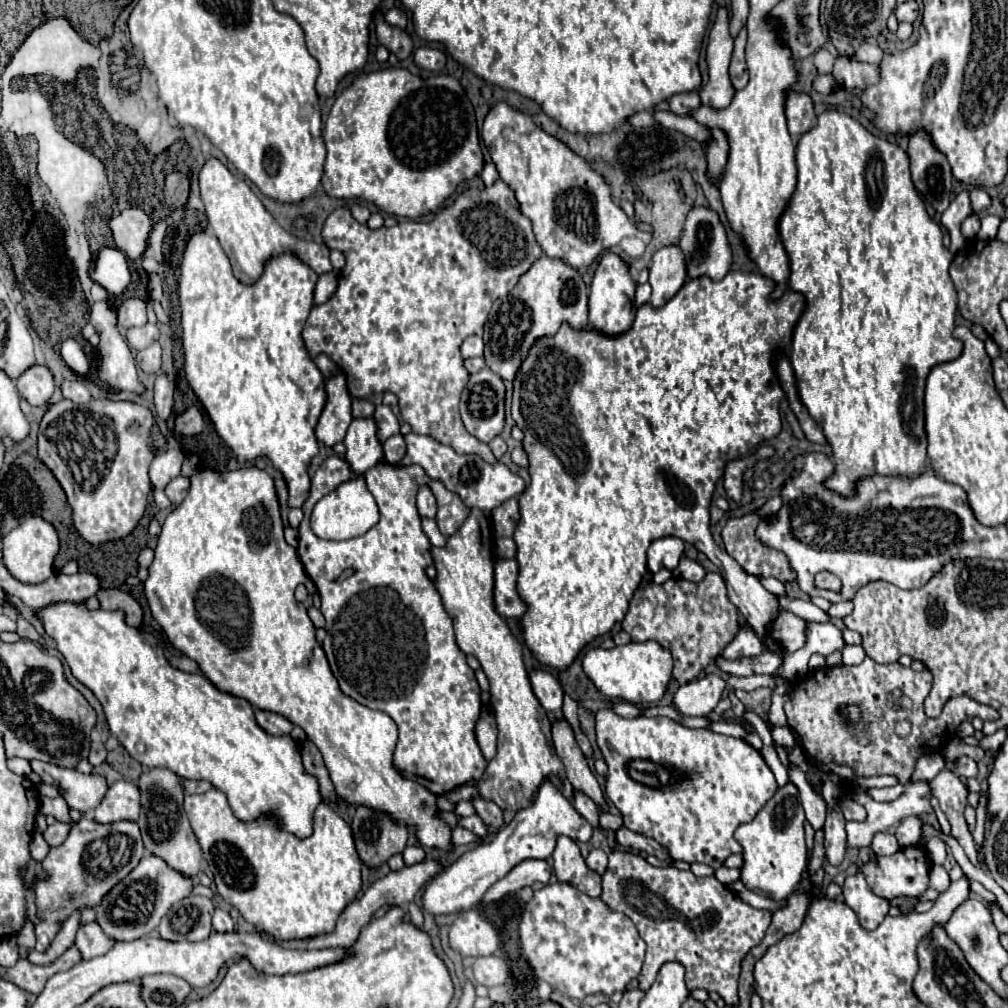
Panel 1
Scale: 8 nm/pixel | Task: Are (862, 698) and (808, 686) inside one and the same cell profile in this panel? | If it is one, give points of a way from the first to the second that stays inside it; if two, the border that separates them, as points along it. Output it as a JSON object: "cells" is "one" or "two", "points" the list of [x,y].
{"cells":"one","points":[[835,692]]}

